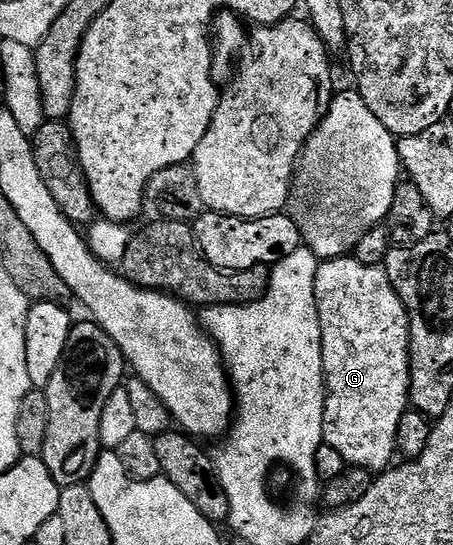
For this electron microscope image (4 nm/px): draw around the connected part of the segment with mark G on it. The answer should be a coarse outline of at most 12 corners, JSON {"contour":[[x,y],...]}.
{"contour":[[321,261],[324,444],[395,458],[409,312],[378,266]]}

